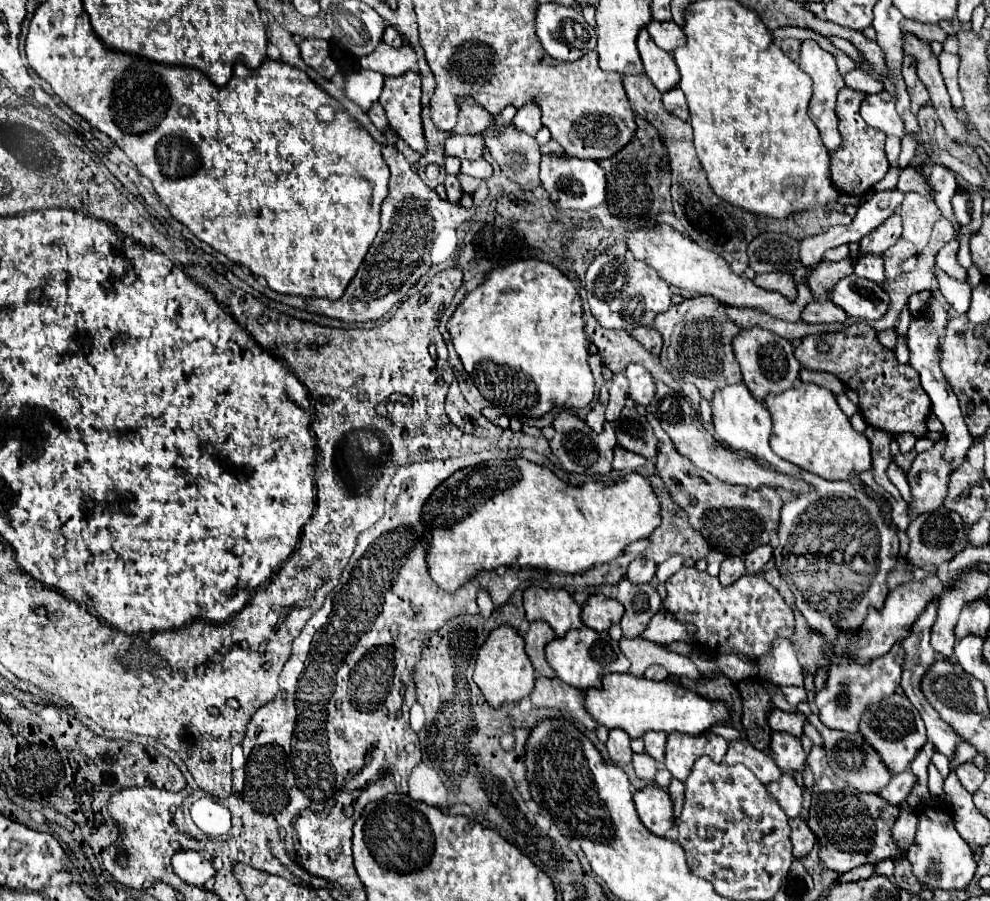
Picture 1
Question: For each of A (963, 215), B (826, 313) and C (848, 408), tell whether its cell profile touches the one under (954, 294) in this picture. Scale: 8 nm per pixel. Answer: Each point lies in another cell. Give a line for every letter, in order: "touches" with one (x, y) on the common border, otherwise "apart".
A: apart
B: apart
C: apart

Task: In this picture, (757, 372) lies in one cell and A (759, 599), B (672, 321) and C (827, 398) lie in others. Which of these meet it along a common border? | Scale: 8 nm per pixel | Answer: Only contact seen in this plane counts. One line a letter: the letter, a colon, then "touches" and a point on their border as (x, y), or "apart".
A: apart
B: touches (736, 356)
C: touches (782, 392)

